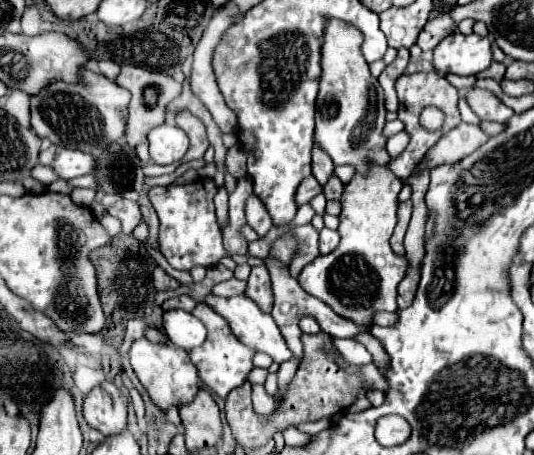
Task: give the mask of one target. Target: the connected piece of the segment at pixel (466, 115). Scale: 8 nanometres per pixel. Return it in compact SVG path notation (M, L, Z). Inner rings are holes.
M461 97L459 99L459 111L461 111L461 119L465 123L473 123L473 125L479 125L479 117L475 117L475 113L471 111L471 107L467 105L467 101Z

